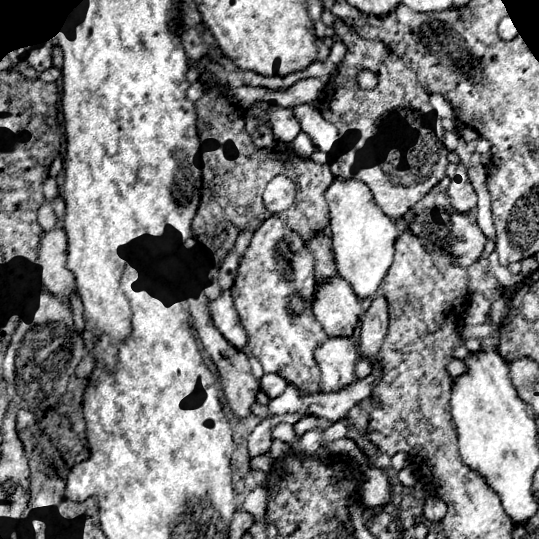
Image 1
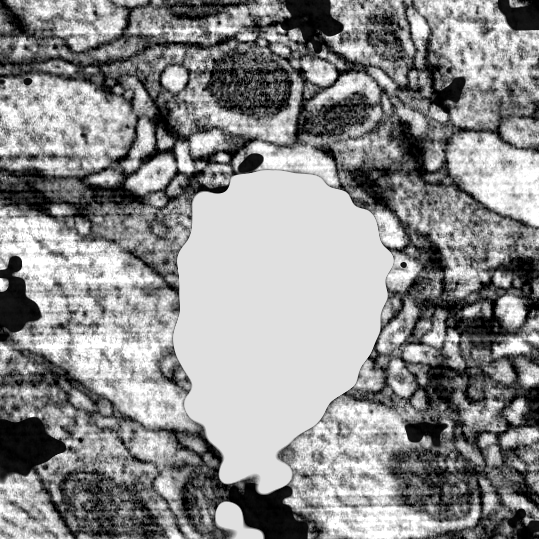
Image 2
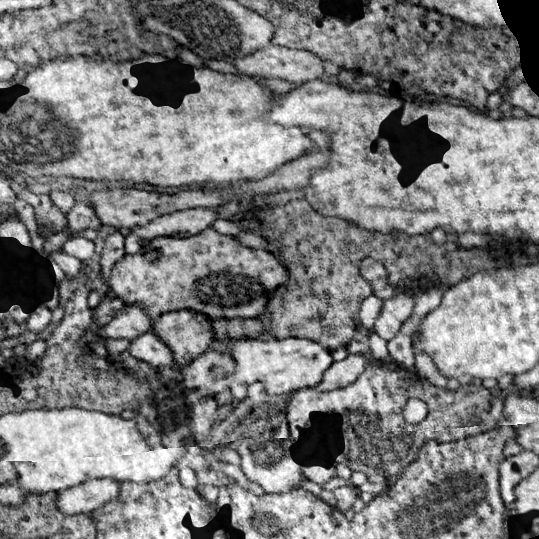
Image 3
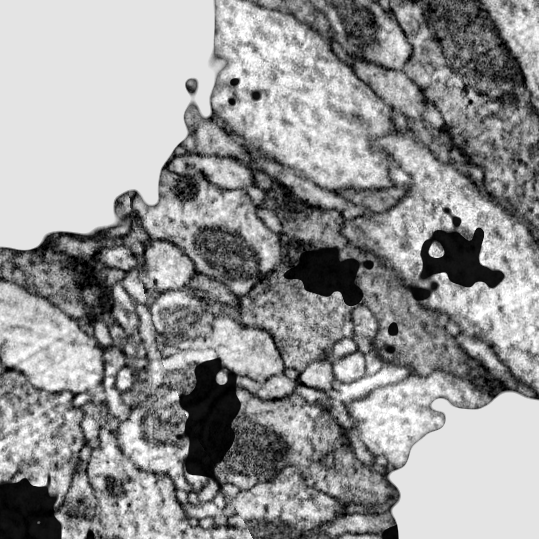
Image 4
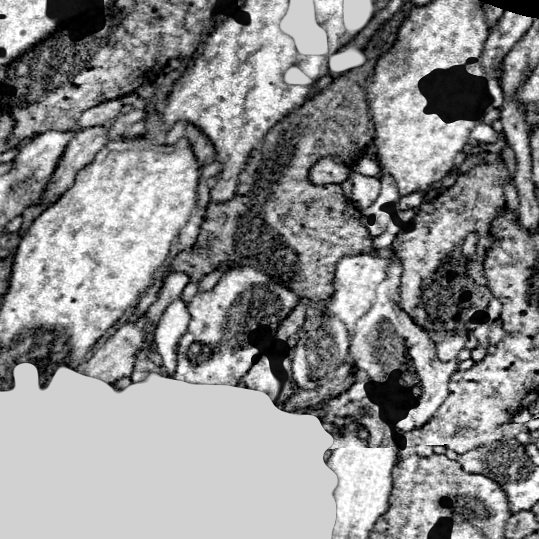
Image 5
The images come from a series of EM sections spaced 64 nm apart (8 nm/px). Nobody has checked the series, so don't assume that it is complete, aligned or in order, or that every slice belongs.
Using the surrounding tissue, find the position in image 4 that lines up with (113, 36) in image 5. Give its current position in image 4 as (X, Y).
(502, 113)

